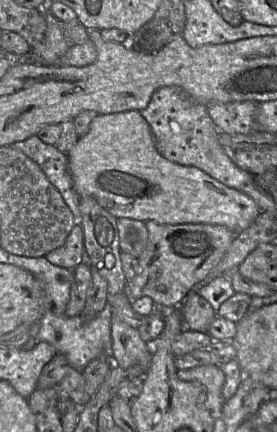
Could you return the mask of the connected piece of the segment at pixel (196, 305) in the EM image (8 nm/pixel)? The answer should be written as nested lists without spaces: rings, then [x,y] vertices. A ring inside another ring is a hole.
[[[192,290],[182,301],[181,313],[183,323],[193,331],[207,333],[209,325],[217,313],[196,290]]]

